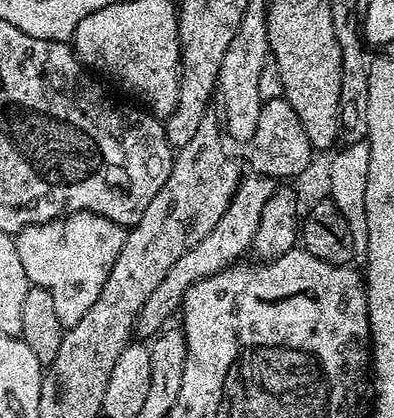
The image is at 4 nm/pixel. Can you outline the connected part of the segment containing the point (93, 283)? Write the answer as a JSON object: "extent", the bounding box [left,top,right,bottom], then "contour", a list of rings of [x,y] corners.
{"extent":[16,212,126,329],"contour":[[[70,212],[60,220],[46,224],[32,224],[16,233],[19,259],[27,270],[30,285],[47,290],[55,302],[55,314],[59,314],[62,329],[75,326],[87,310],[99,298],[103,282],[119,250],[123,250],[126,229],[94,212]]]}

